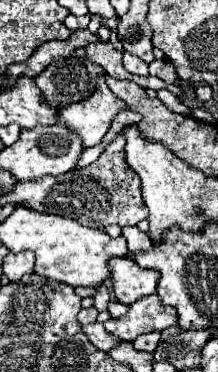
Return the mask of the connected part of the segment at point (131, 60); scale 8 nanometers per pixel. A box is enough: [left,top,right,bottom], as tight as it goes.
[123,52,149,76]

